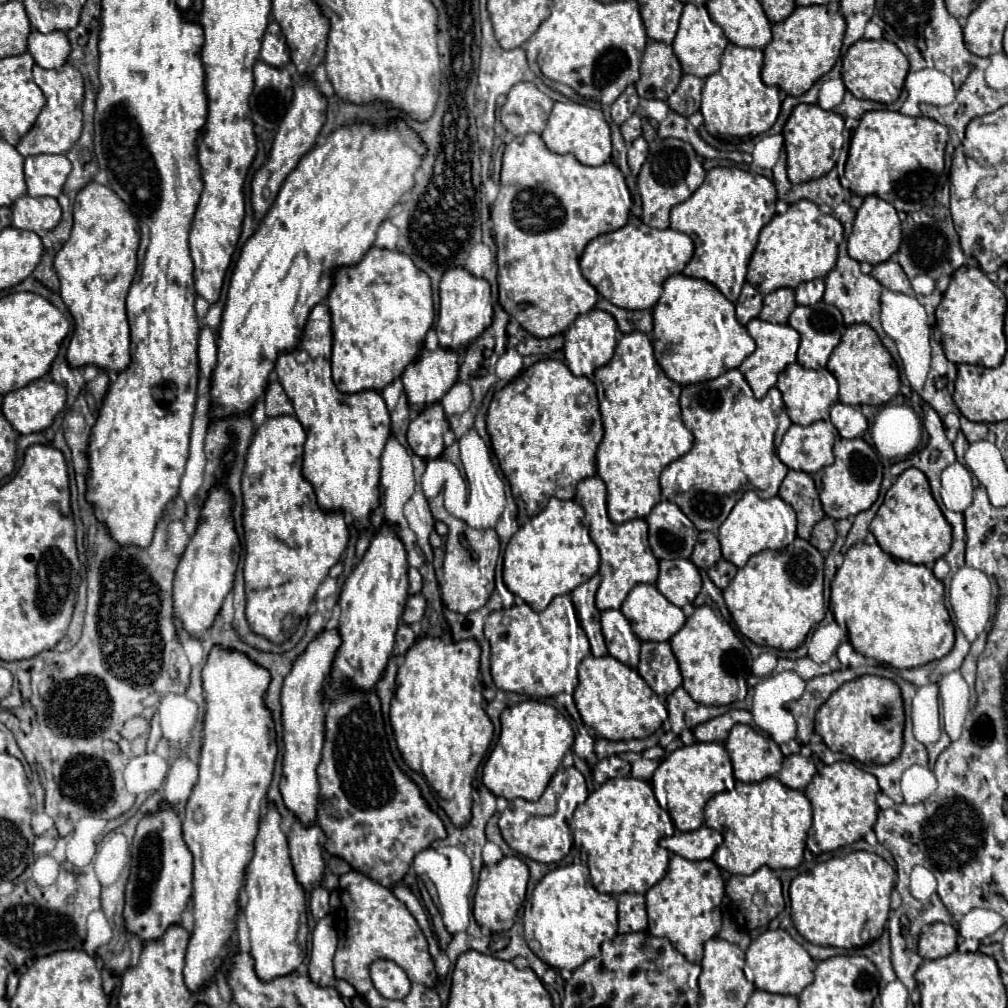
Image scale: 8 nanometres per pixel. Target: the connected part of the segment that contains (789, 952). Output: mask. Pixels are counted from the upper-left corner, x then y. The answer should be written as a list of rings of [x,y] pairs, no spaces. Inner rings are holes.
[[[768,929],[750,943],[745,953],[743,971],[748,981],[756,985],[756,989],[780,995],[800,995],[802,989],[814,980],[816,965],[817,962],[806,953],[806,949],[800,943],[796,943],[790,937],[788,931]]]

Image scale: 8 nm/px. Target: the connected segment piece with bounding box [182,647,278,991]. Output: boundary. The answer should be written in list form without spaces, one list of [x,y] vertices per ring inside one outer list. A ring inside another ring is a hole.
[[[212,647],[208,661],[202,669],[204,693],[206,693],[206,713],[204,713],[204,741],[200,751],[200,777],[192,789],[192,795],[186,803],[186,813],[182,821],[184,841],[194,855],[194,933],[188,943],[184,981],[190,991],[198,991],[212,977],[214,969],[222,963],[226,955],[226,943],[230,933],[234,931],[234,923],[238,917],[238,893],[244,881],[244,867],[252,859],[252,843],[258,833],[260,809],[266,799],[268,785],[272,781],[274,761],[276,761],[276,729],[272,723],[270,711],[266,711],[266,703],[262,703],[262,695],[266,695],[266,687],[270,685],[270,673],[258,663],[250,663],[246,655],[240,651],[226,651],[224,647]],[[196,813],[202,813],[202,821],[196,821]]]

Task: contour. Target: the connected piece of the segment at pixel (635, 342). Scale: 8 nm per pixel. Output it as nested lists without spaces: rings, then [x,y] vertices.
[[[640,331],[622,335],[612,361],[594,373],[594,385],[598,389],[599,409],[604,423],[604,439],[596,451],[596,471],[606,483],[608,517],[614,523],[638,517],[644,519],[660,501],[662,469],[692,449],[692,433],[684,427],[680,415],[680,385],[664,375],[662,367],[654,359],[652,341]]]

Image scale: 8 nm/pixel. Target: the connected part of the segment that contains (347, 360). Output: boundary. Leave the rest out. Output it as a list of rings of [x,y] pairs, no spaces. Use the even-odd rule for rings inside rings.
[[[372,247],[360,263],[338,267],[332,273],[332,289],[328,293],[328,307],[332,315],[332,377],[342,393],[358,393],[364,389],[382,391],[388,383],[398,379],[404,367],[420,353],[426,331],[434,321],[434,303],[430,277],[414,265],[414,261],[400,251]]]

